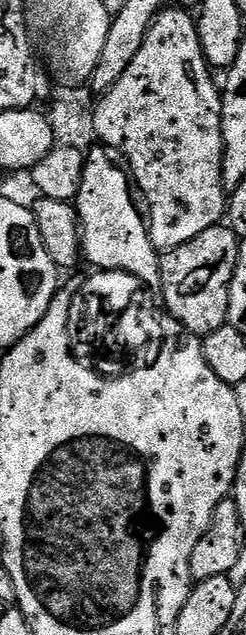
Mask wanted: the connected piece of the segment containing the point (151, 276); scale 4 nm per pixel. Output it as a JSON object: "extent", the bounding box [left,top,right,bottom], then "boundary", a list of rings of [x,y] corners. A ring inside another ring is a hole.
{"extent":[76,147,161,287],"boundary":[[[96,147],[88,150],[83,183],[79,183],[76,206],[77,217],[81,221],[81,251],[84,260],[90,261],[94,270],[117,270],[127,272],[139,278],[146,287],[157,287],[161,283],[161,257],[159,251],[151,243],[146,218],[137,210],[133,202],[134,190],[131,188],[131,177],[120,164],[116,165],[114,154],[108,148]]]}

